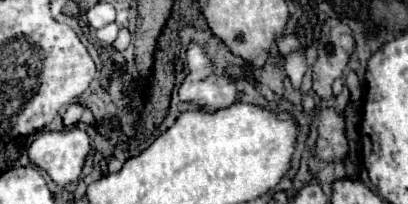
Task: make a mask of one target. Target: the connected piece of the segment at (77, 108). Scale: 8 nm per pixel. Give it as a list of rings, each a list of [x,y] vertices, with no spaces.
[[[74,102],[74,104],[70,104],[68,110],[66,110],[66,114],[64,114],[64,124],[66,124],[66,126],[76,124],[76,122],[80,120],[82,112],[84,112],[84,102]]]

